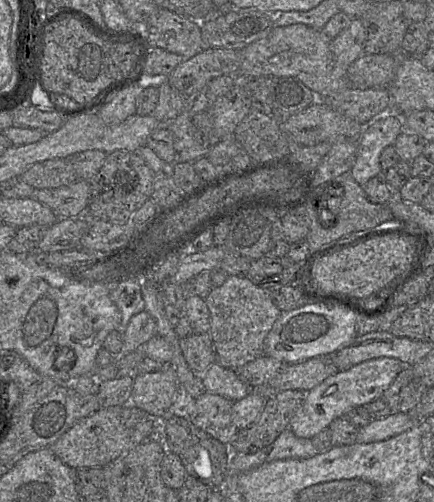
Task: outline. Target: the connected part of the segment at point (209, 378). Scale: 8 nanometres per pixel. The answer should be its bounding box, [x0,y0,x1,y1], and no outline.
[201,363,251,401]

